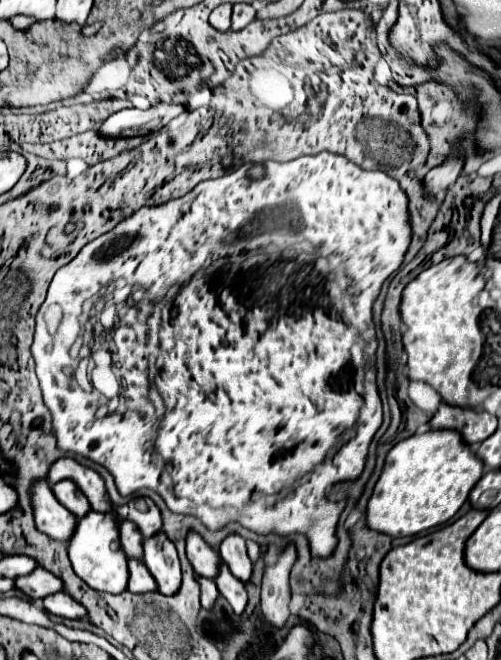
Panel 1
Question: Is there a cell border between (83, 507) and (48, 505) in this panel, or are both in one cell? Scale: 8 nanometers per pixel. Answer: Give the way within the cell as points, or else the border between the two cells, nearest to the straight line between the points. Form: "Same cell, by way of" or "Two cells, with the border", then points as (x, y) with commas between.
Two cells, with the border (52, 485), (55, 497), (78, 520)

